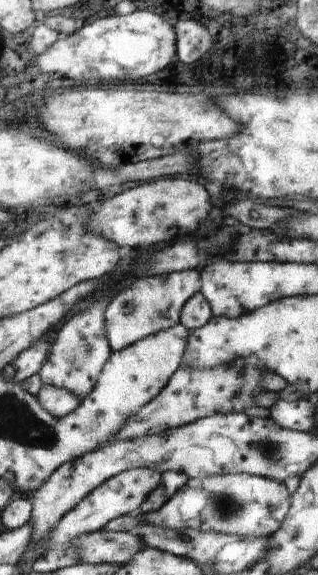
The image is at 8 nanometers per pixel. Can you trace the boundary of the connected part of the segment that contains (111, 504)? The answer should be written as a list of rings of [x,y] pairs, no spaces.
[[[149,468],[127,470],[118,476],[112,477],[101,488],[97,488],[89,497],[86,497],[82,504],[67,515],[62,523],[58,525],[50,542],[50,549],[54,544],[65,545],[69,542],[72,543],[74,539],[84,533],[105,529],[114,519],[127,514],[135,515],[140,513],[142,505],[148,500],[150,493],[159,488],[161,483],[162,473]]]

